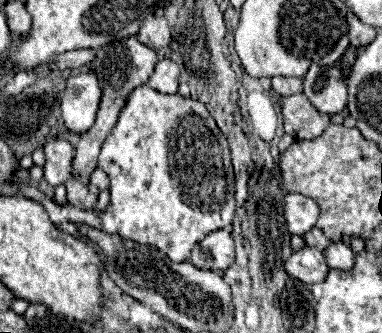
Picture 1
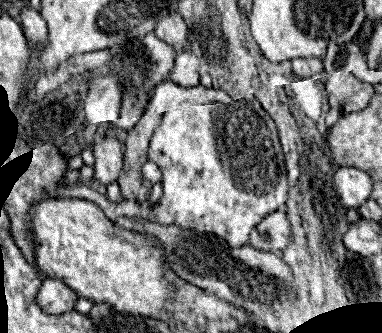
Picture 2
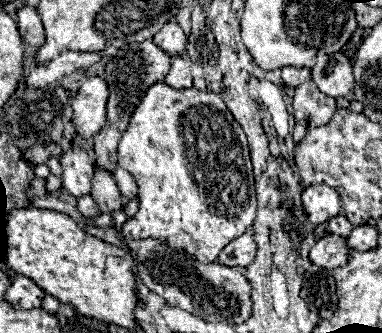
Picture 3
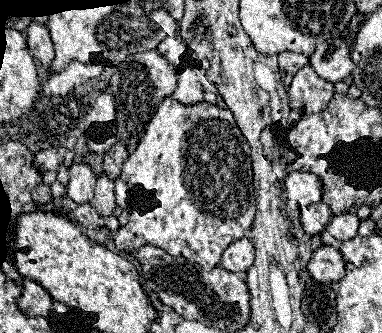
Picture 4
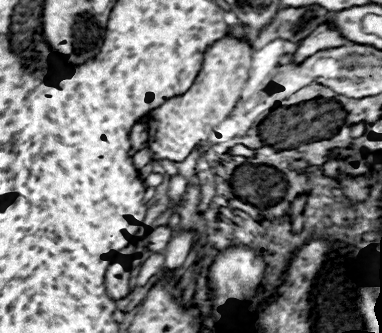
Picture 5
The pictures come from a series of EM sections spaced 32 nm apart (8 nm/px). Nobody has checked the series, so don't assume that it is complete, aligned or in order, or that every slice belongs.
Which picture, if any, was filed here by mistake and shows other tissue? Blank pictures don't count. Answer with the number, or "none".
5

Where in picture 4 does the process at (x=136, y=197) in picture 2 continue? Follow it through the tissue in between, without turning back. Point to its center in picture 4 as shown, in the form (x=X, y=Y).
(x=104, y=199)

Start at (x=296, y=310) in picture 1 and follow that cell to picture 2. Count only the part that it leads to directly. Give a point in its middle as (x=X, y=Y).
(x=358, y=278)

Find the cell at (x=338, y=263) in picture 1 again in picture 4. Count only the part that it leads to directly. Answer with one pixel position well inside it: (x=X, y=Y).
(x=344, y=227)

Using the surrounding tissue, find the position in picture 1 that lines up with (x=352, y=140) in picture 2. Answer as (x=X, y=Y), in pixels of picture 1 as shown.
(x=303, y=166)

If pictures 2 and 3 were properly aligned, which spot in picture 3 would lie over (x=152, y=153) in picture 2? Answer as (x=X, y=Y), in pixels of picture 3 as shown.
(x=123, y=160)

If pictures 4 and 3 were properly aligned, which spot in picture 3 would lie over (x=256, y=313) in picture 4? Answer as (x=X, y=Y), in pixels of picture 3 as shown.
(x=253, y=303)

